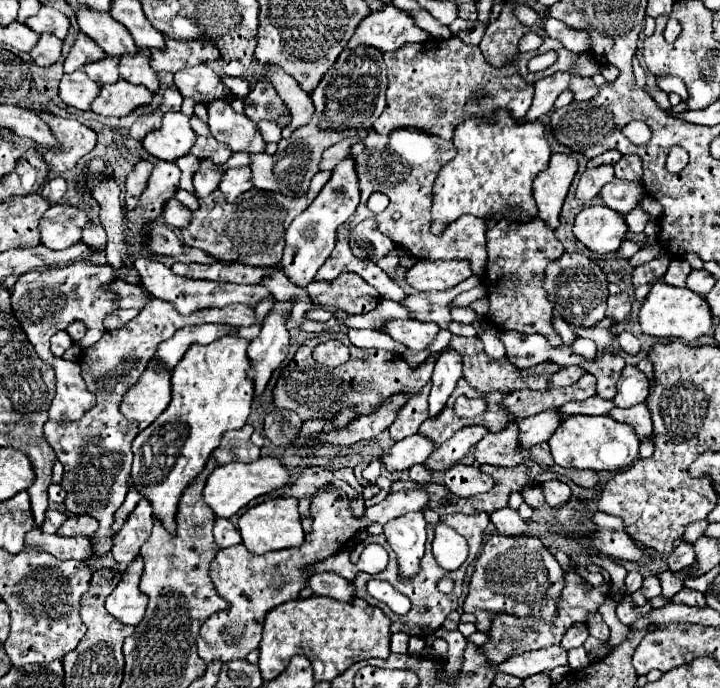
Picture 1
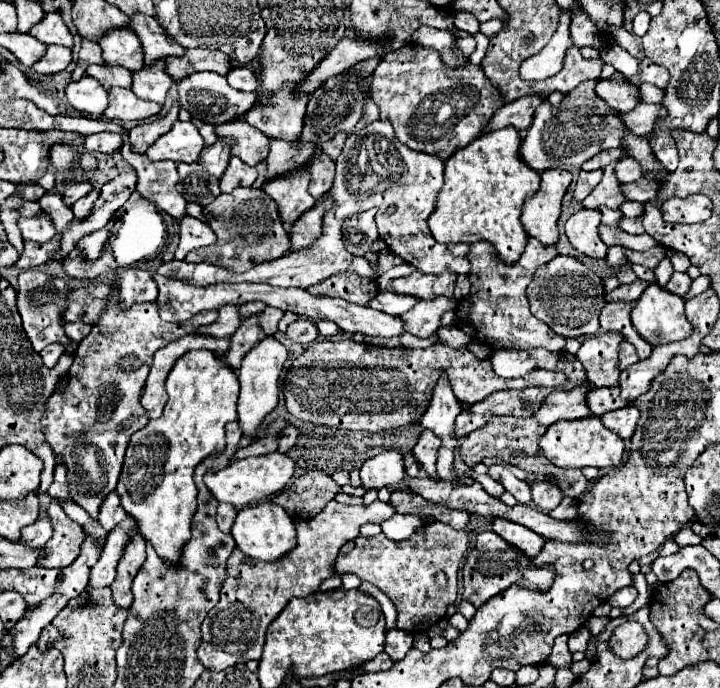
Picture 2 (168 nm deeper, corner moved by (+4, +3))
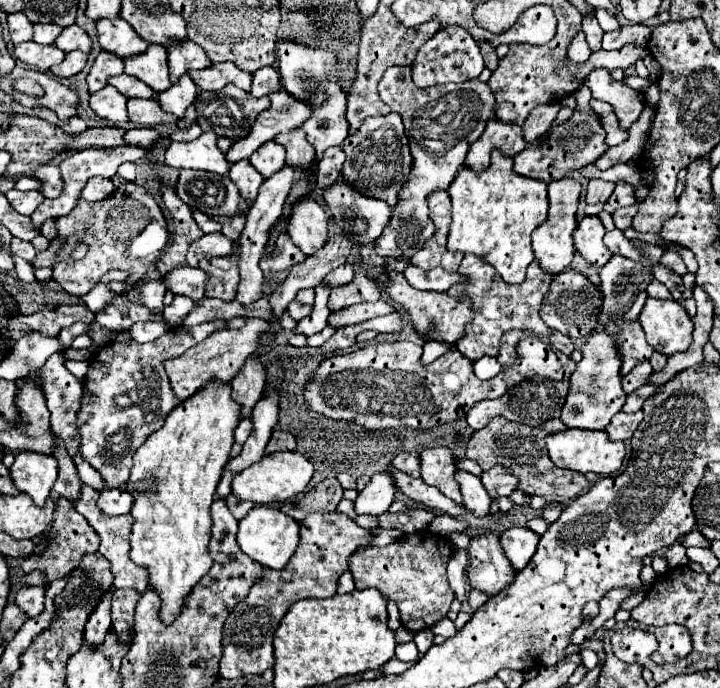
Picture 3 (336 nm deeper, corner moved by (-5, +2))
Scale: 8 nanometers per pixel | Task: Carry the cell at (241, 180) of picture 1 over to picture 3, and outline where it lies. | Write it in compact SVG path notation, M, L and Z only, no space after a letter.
M241 159L239 163L235 163L229 169L229 177L237 185L237 189L239 189L243 199L255 199L257 197L257 189L263 183L263 175L253 169L249 159Z

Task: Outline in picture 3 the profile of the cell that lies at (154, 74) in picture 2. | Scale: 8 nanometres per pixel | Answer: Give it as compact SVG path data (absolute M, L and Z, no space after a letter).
M185 73L179 83L171 85L167 91L161 91L161 93L155 93L155 101L161 105L163 111L167 113L173 113L177 117L183 117L183 111L195 101L197 97L197 85L193 83L193 79Z

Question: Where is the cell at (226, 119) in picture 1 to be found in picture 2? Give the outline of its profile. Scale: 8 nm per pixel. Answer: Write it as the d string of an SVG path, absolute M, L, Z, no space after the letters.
M242 118L216 126L216 134L220 138L234 138L236 144L232 146L232 154L238 156L240 160L244 160L244 164L248 164L248 166L256 166L258 162L266 160L266 156L268 156L270 138L260 134L260 130L256 130Z

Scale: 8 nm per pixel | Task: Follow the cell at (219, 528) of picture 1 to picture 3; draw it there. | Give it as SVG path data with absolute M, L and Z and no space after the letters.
M229 495L229 497L227 497L227 507L229 507L229 511L233 513L235 519L243 519L243 517L247 515L247 511L253 507L253 503L245 503L245 501Z

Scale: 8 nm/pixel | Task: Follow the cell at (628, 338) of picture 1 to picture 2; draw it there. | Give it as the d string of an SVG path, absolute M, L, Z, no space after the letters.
M622 342L622 346L620 346L620 370L626 370L628 366L636 364L638 360L640 358L638 358L634 346L630 342Z

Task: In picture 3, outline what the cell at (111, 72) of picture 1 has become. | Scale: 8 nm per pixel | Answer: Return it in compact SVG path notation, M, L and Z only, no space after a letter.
M125 73L117 75L117 77L109 77L107 79L109 85L117 87L125 97L141 97L141 99L149 99L153 97L153 89L145 83L141 83L141 79L135 79L135 77L129 77Z

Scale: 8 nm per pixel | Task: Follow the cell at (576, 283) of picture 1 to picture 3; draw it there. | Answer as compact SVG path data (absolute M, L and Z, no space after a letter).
M567 267L565 271L557 273L551 281L551 287L543 299L541 305L541 319L555 331L561 331L563 335L571 339L581 339L587 337L595 331L599 313L603 305L603 295L601 291L579 271Z

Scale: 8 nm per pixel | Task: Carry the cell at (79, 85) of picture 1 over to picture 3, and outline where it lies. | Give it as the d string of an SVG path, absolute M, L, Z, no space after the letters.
M111 85L103 87L97 93L91 93L89 107L95 111L97 117L109 119L113 123L125 123L127 121L127 99Z

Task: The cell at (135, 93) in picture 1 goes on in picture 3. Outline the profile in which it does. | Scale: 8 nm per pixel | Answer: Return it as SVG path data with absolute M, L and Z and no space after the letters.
M129 99L127 111L129 111L129 121L139 123L143 127L177 121L175 115L161 111L161 107L155 103L155 99Z

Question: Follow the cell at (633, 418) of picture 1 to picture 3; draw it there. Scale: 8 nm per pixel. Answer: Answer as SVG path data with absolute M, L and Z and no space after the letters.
M637 411L637 413L617 413L609 427L607 427L607 433L609 433L609 439L613 441L627 441L633 437L635 429L639 427L643 419L643 411Z

